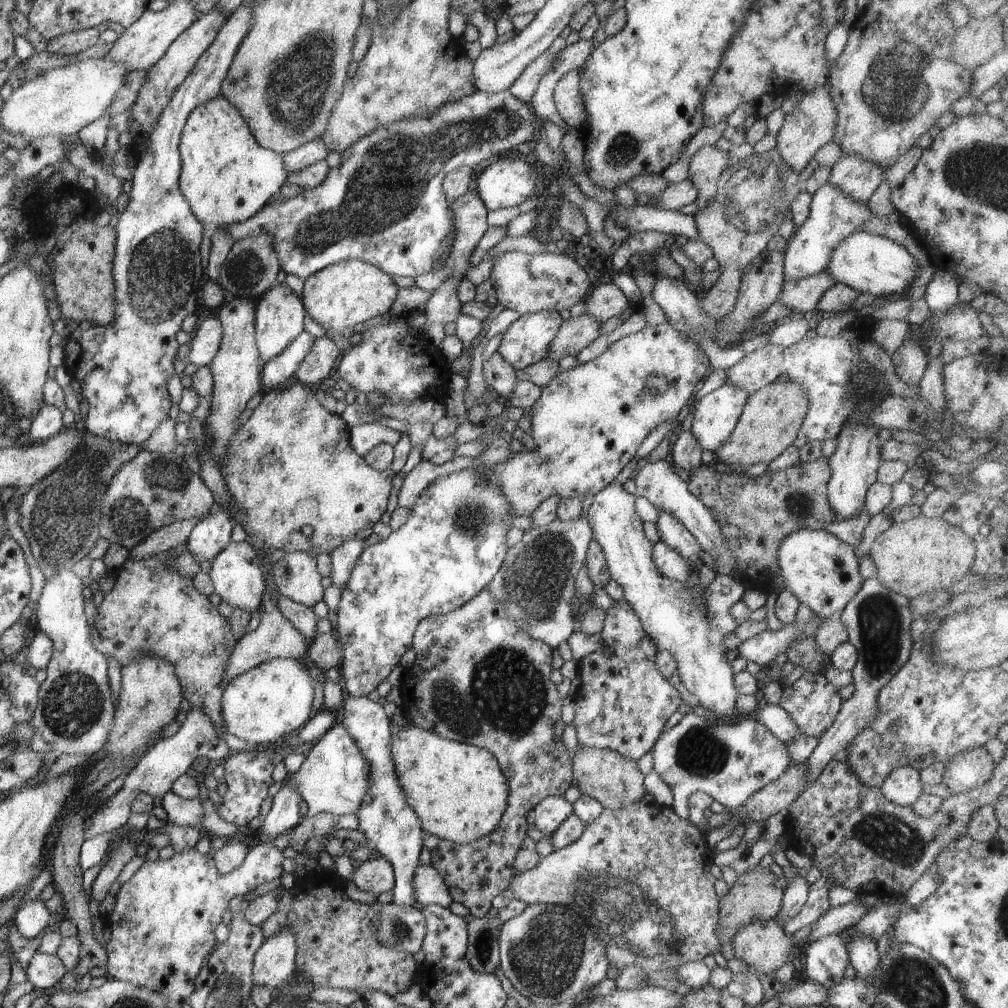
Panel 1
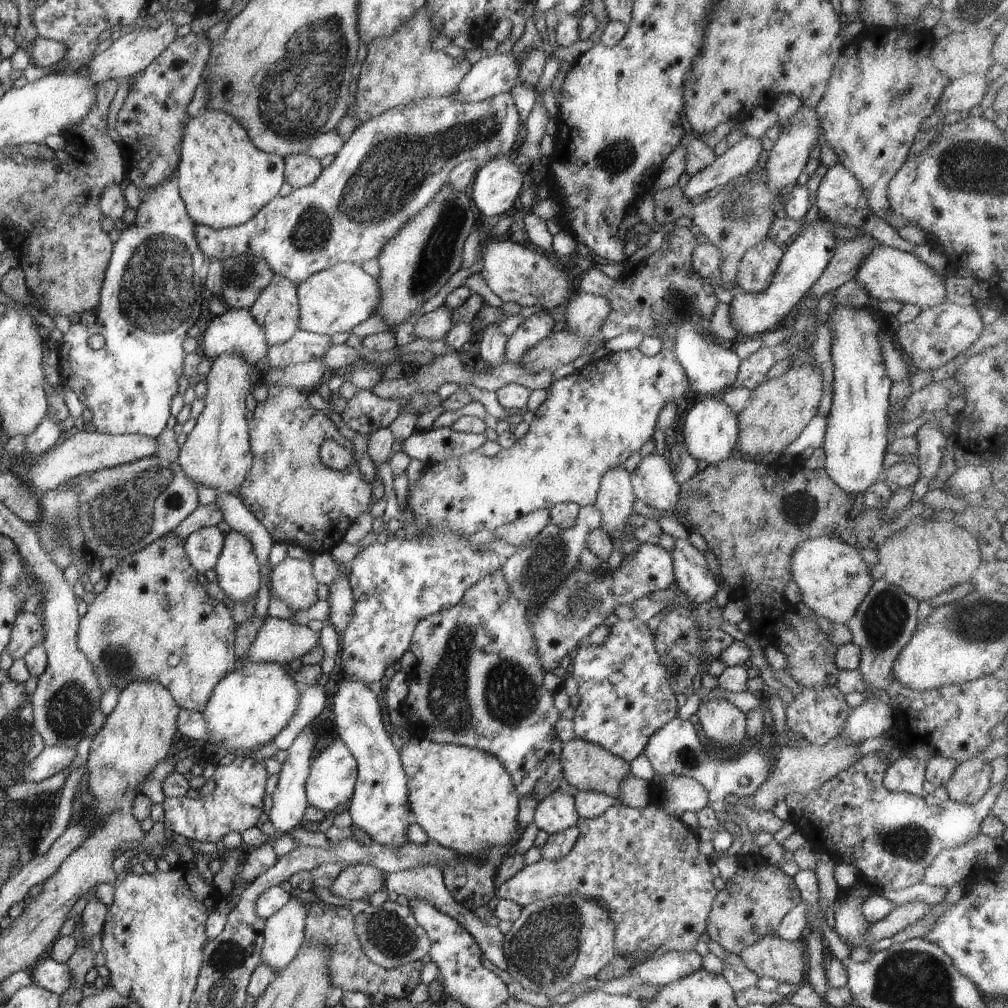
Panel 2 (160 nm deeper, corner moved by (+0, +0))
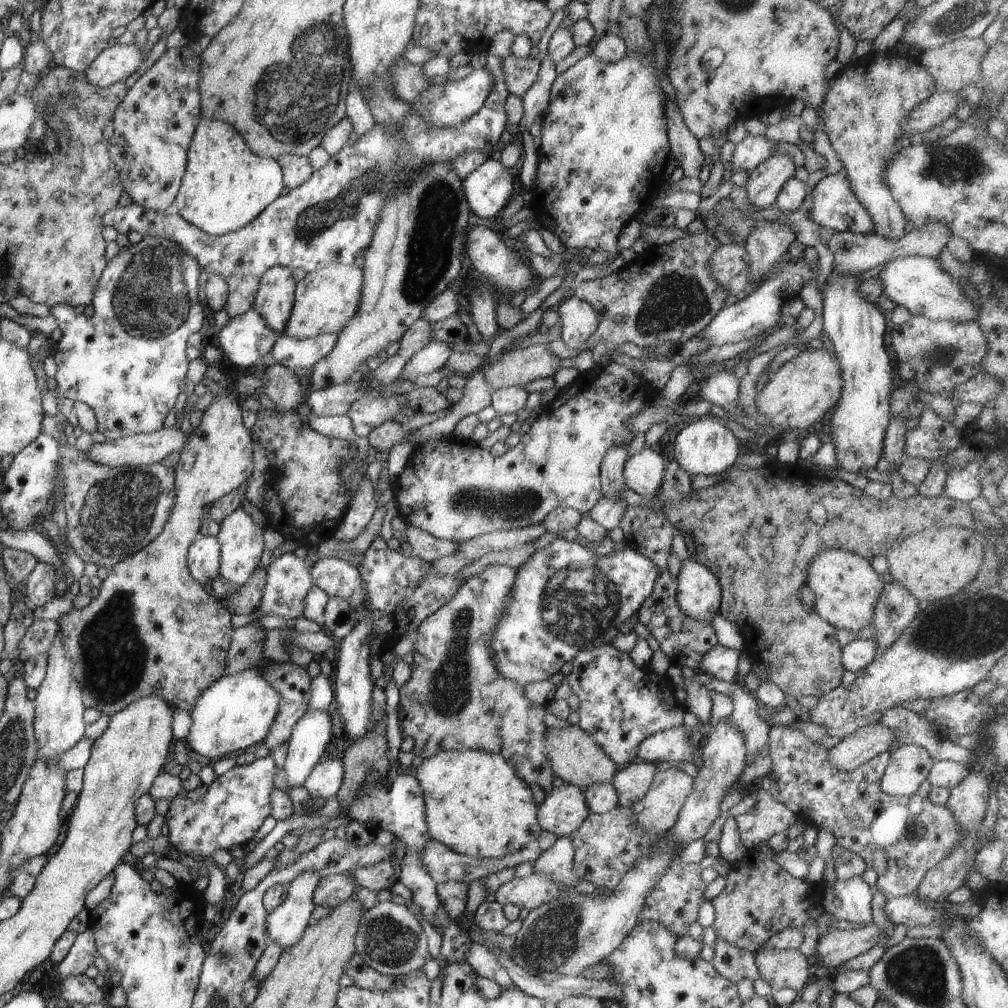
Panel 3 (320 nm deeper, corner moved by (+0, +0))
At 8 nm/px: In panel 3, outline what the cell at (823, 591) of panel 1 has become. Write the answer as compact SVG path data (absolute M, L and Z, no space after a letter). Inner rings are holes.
M826 549L809 563L807 585L815 593L814 610L837 629L858 632L871 624L873 612L885 583L872 568L870 561L856 553Z

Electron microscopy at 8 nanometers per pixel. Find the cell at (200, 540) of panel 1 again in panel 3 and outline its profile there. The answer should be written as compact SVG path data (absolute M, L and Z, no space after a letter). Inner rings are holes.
M202 534L189 548L187 563L190 565L191 575L200 584L211 584L219 576L219 556L221 544L216 537Z

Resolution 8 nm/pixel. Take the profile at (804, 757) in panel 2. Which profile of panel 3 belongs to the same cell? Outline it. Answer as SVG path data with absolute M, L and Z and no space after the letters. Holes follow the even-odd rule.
M880 723L855 730L829 750L828 762L838 770L852 772L880 753L890 752L897 732Z

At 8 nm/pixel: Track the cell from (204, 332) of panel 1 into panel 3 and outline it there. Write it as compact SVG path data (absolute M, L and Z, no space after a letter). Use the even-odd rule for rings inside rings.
M252 308L229 319L224 328L215 330L212 341L232 364L254 368L256 360L271 351L278 337L264 317Z

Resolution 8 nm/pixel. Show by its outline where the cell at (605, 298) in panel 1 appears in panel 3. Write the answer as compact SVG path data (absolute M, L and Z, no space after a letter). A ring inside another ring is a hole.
M569 294L555 309L560 316L559 339L574 350L586 346L585 340L592 336L597 327L598 317L594 307Z

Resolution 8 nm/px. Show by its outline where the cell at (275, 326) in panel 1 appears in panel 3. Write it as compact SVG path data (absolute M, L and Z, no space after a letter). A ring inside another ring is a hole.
M282 265L269 268L259 278L259 287L253 296L253 308L278 335L282 334L292 312L297 283L292 271Z

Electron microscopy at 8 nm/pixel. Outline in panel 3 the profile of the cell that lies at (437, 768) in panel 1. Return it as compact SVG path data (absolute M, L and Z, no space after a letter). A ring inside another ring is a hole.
M480 749L442 751L424 759L413 773L423 788L429 835L454 852L477 859L501 859L522 850L528 842L536 842L542 834L543 828L537 819L539 804L532 789L501 754Z

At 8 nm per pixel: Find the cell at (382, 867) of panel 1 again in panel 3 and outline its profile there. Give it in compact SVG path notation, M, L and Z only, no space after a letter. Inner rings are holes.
M350 874L328 875L320 879L313 892L313 903L324 908L336 908L350 897L358 896L359 888Z

